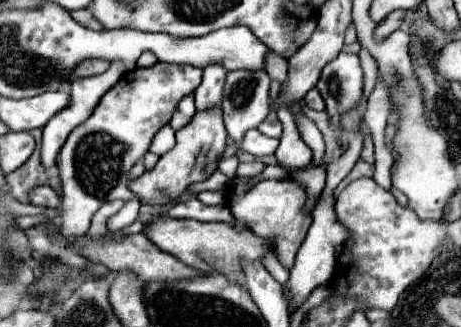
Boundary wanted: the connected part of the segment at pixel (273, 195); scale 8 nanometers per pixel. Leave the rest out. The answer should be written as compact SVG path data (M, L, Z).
M266 179L266 181L256 183L244 195L230 195L228 207L230 207L232 215L242 219L244 223L248 223L248 227L254 233L258 233L260 237L266 237L274 245L272 251L276 253L278 261L286 269L290 269L290 265L294 265L294 257L306 237L306 231L312 223L310 215L302 211L304 201L306 201L306 193L296 181L292 181L292 179Z

